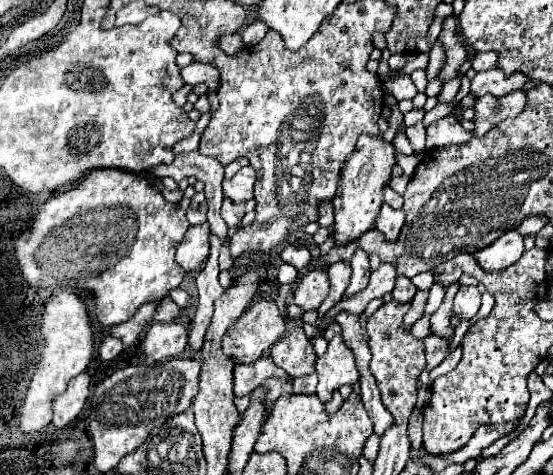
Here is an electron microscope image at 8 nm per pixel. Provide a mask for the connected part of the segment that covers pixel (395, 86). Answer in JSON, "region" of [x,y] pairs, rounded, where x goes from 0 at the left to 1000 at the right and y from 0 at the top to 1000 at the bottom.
{"region":[[[720,160],[720,164],[705,164],[694,173],[694,189],[712,202],[720,215],[731,206],[749,206],[756,198],[752,181],[745,177],[741,160]]]}

